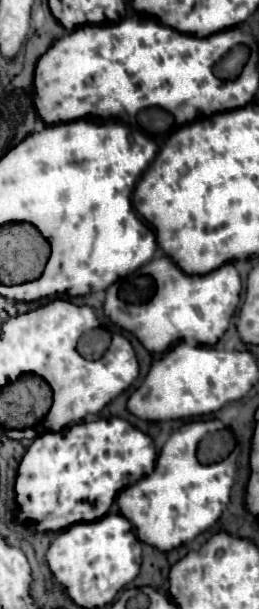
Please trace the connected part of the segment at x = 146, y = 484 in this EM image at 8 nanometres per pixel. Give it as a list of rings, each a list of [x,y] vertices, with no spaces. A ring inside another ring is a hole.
[[[205,420],[181,426],[161,448],[153,474],[125,488],[117,498],[121,514],[135,524],[139,540],[159,550],[173,550],[191,542],[197,534],[213,526],[229,504],[237,458],[229,456],[219,464],[201,464],[195,454],[199,446],[197,436],[205,436],[203,426]]]

